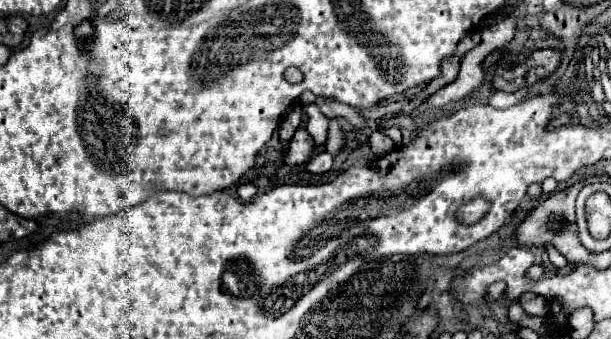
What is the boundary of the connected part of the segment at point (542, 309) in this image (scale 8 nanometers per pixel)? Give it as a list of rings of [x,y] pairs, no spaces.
[[[524,293],[520,297],[520,305],[524,307],[524,311],[528,315],[546,315],[548,313],[548,305],[546,301],[540,301],[540,299],[528,299],[528,293]]]

